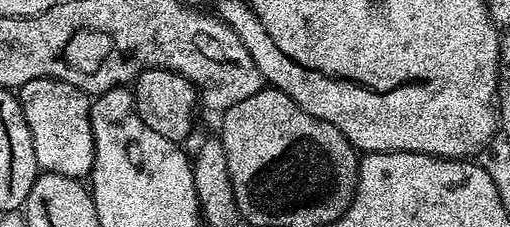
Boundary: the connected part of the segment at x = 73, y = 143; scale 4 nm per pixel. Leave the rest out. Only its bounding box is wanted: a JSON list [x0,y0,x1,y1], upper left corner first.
[17,76,95,180]

